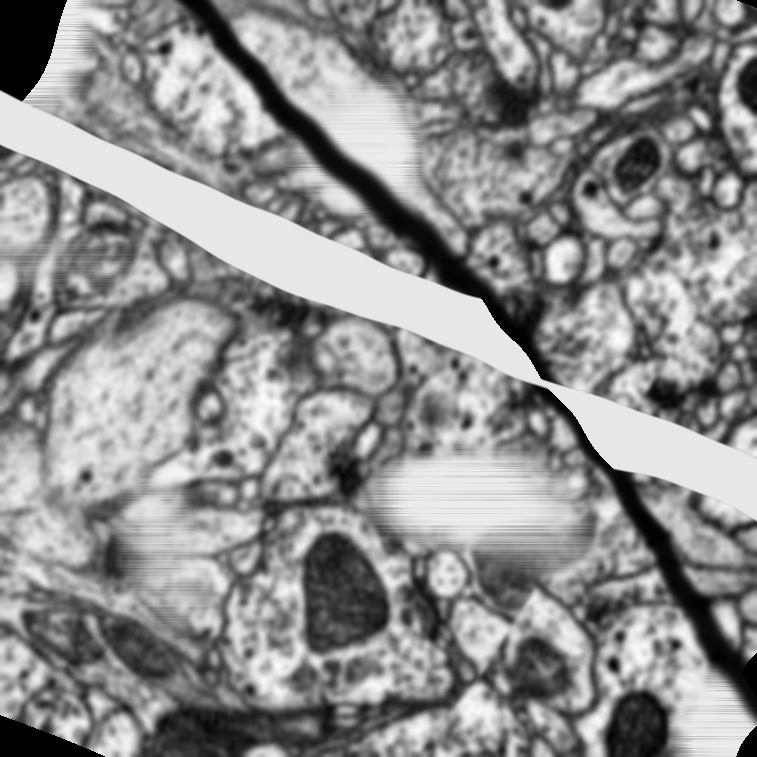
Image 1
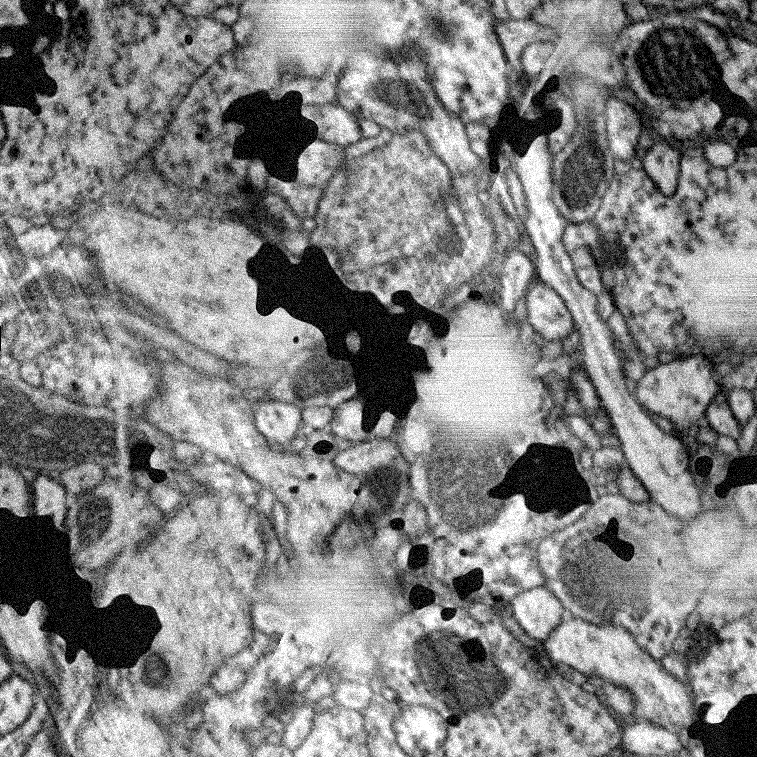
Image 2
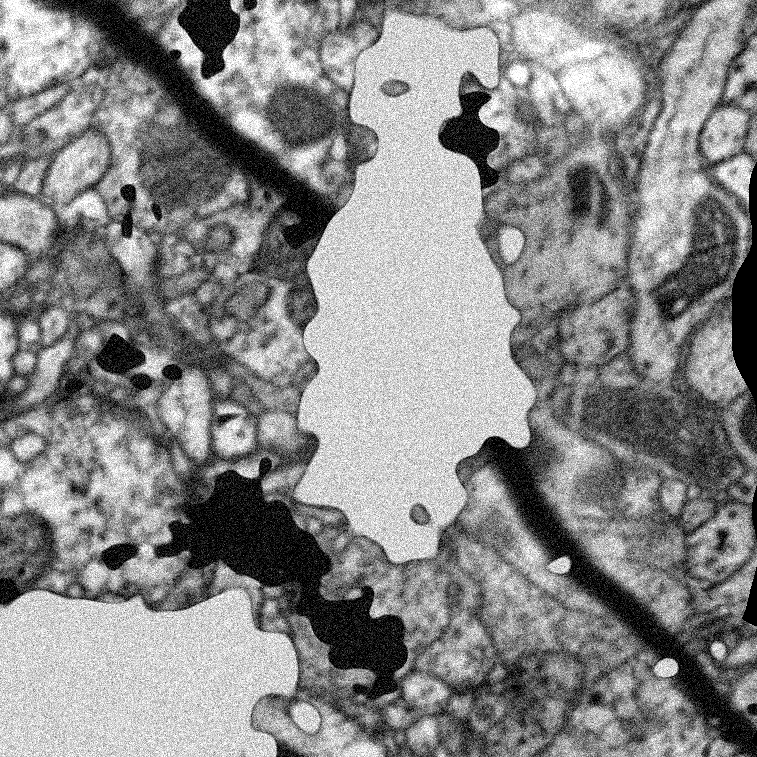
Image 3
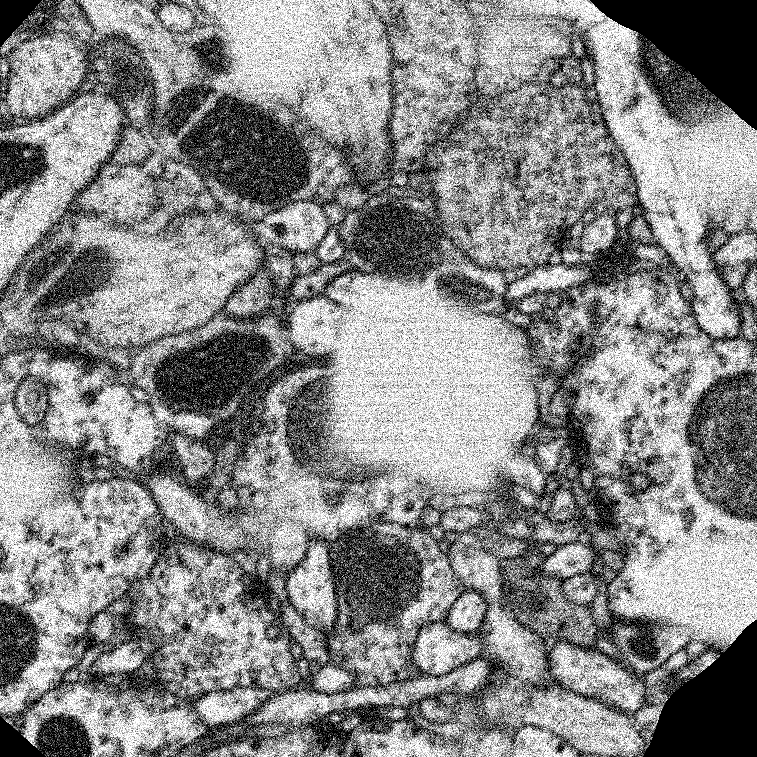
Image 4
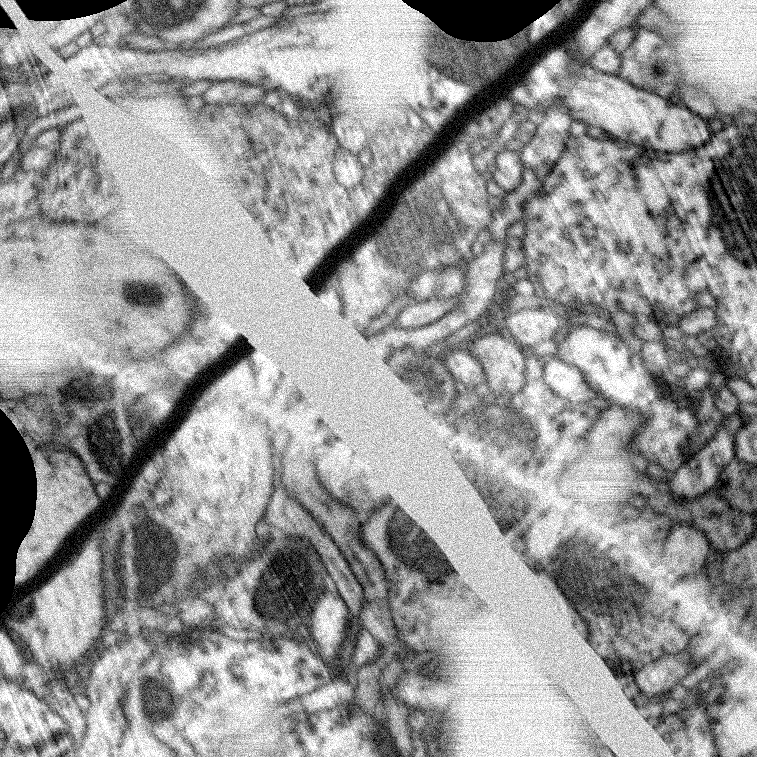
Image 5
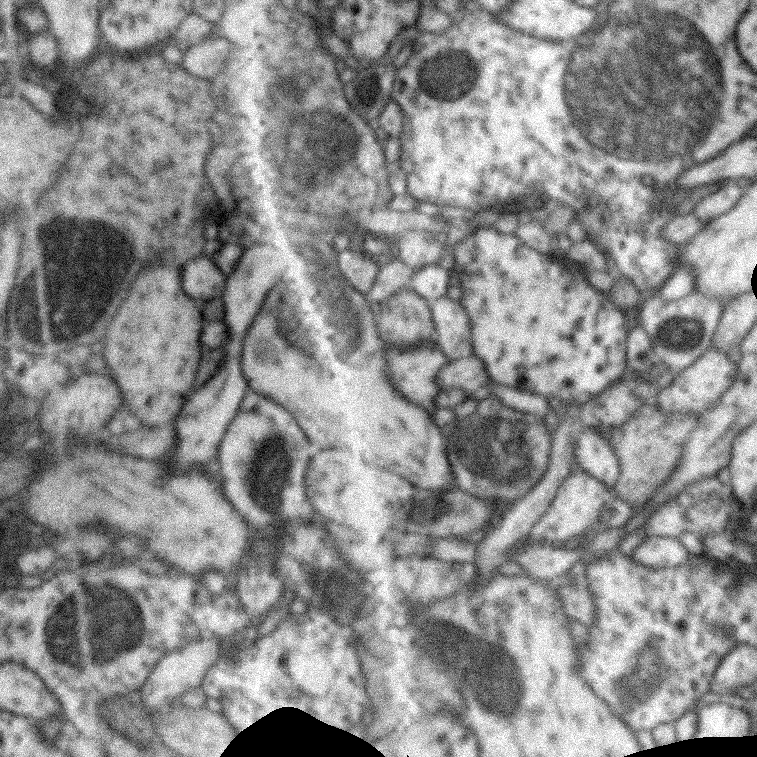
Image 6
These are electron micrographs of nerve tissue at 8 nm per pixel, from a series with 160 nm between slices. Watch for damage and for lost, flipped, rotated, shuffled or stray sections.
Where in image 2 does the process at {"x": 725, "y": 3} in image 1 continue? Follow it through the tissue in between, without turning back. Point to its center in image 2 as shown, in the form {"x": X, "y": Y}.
{"x": 661, "y": 462}

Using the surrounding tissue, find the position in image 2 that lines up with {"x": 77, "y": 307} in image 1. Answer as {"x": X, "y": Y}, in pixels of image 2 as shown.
{"x": 91, "y": 571}

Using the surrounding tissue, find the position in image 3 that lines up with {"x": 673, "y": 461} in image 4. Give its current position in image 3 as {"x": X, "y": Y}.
{"x": 57, "y": 478}

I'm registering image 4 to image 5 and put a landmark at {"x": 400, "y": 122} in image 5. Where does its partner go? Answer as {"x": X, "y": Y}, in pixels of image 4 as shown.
{"x": 568, "y": 82}

